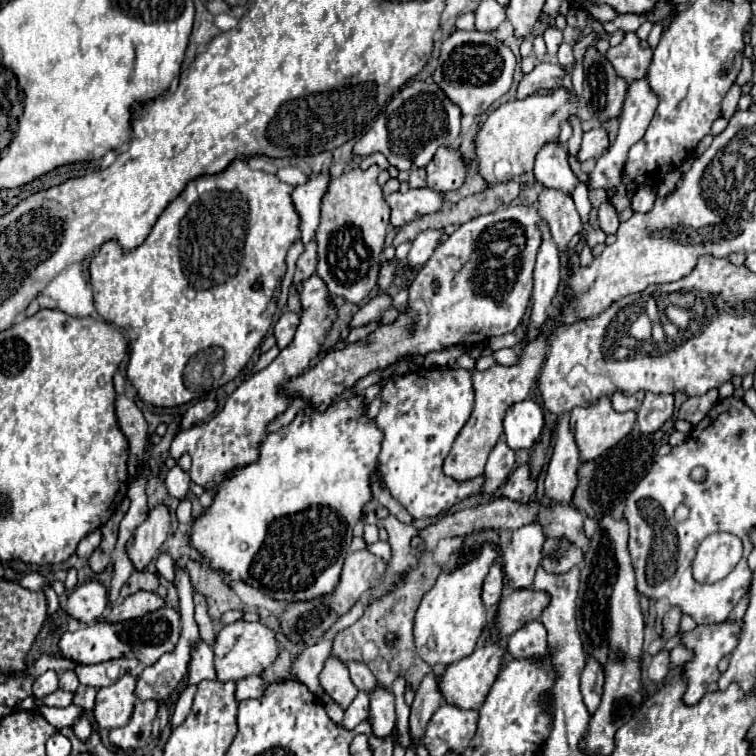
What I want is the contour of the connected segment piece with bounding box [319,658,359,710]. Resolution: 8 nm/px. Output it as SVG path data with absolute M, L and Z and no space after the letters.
M327 658L325 668L321 672L321 686L325 688L325 692L343 708L347 710L349 704L353 702L353 698L357 696L359 690L355 690L347 666L343 662L339 662L337 658Z

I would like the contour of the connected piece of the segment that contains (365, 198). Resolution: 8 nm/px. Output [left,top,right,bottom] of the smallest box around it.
[317,168,389,304]

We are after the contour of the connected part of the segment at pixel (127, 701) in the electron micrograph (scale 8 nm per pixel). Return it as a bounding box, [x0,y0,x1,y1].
[95,674,137,728]

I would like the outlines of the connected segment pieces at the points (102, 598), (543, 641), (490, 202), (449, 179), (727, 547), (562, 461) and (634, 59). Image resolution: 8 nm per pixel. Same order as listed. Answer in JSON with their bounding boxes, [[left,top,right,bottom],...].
[[67,580,109,624],[507,620,547,658],[393,180,521,246],[425,148,465,194],[693,532,743,582],[545,412,579,504],[607,32,653,84]]

